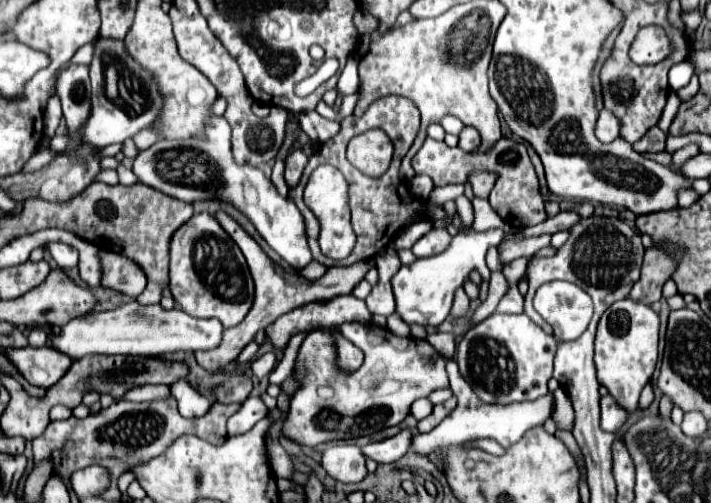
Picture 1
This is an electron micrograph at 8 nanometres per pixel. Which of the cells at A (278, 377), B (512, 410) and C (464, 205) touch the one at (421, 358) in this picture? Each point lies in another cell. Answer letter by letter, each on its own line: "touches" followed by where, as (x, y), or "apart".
A: touches (297, 352)
B: touches (447, 373)
C: apart

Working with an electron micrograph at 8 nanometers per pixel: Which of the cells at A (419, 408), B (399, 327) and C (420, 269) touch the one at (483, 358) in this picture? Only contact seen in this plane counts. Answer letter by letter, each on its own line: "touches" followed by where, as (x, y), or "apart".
A: apart
B: apart
C: apart

